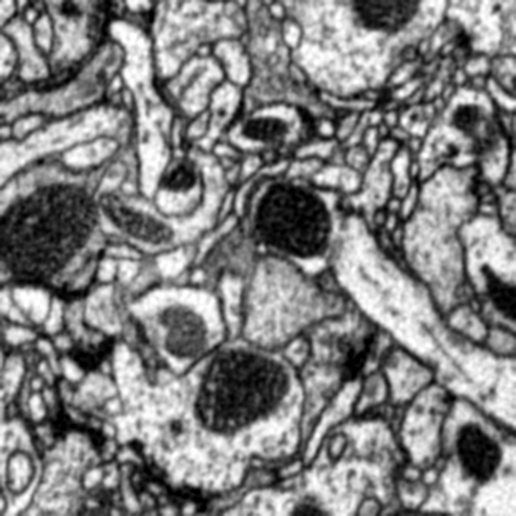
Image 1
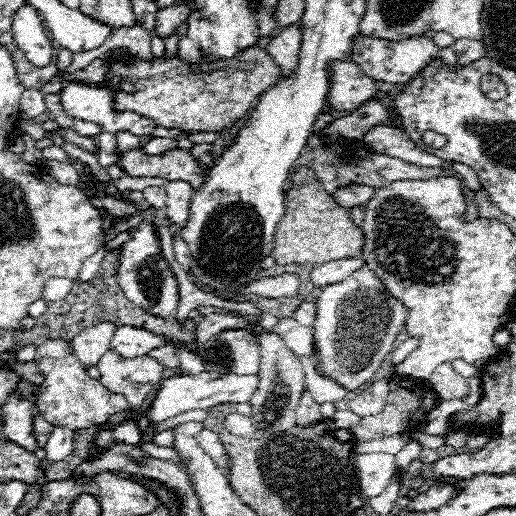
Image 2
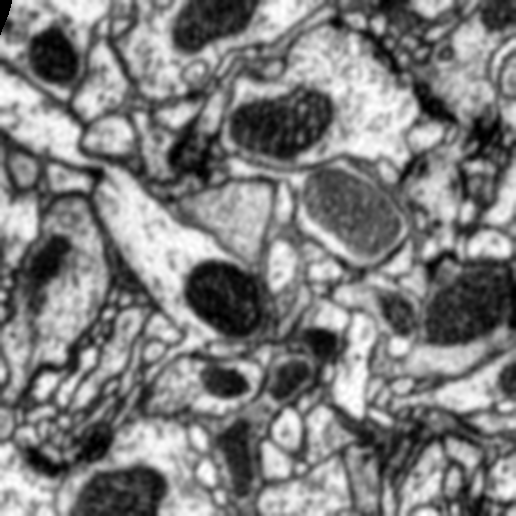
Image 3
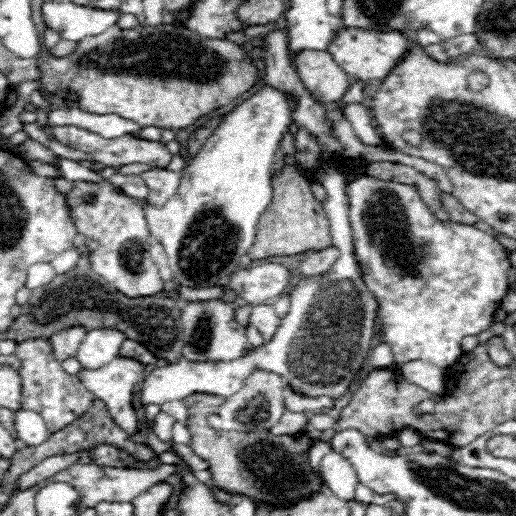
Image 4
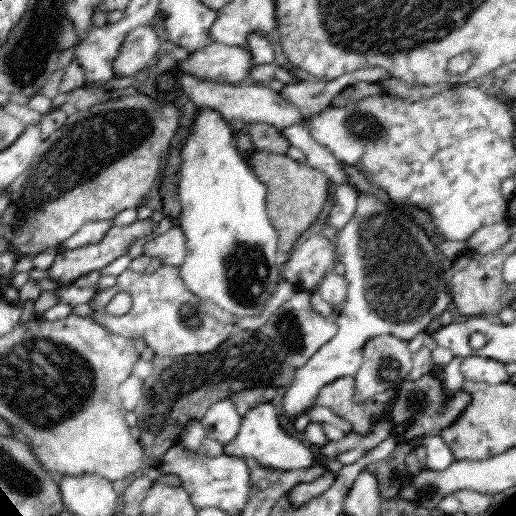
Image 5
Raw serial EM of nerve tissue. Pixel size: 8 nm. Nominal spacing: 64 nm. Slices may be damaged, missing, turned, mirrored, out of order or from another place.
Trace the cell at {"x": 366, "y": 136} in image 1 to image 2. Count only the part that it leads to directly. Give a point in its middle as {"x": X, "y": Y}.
{"x": 128, "y": 184}

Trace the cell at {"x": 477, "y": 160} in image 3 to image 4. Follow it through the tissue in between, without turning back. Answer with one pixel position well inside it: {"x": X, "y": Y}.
{"x": 408, "y": 437}

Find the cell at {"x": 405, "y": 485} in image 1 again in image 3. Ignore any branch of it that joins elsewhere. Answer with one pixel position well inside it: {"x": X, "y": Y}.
{"x": 123, "y": 5}

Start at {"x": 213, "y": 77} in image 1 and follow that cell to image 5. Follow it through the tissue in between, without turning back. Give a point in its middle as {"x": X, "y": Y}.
{"x": 261, "y": 435}

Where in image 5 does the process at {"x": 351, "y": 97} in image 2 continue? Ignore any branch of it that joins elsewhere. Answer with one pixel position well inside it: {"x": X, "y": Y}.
{"x": 221, "y": 63}

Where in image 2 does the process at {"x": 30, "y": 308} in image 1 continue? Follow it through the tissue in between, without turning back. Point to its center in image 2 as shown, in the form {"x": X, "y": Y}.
{"x": 376, "y": 470}

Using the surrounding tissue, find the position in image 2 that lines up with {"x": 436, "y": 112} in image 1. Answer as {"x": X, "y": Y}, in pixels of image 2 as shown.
{"x": 90, "y": 129}

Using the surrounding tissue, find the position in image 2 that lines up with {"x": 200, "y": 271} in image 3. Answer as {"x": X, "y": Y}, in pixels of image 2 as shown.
{"x": 246, "y": 212}

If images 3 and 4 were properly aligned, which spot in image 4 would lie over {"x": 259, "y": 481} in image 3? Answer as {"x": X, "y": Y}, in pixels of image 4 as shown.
{"x": 46, "y": 329}

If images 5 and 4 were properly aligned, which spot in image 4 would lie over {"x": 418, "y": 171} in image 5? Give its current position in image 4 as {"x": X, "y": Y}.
{"x": 404, "y": 276}

